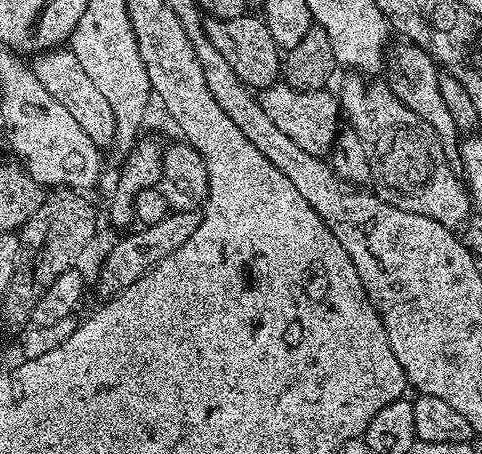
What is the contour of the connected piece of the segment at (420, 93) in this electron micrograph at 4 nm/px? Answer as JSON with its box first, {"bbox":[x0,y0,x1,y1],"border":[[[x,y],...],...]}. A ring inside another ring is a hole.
{"bbox":[384,41,460,164],"border":[[[398,41],[398,44],[391,46],[385,54],[384,63],[394,74],[394,80],[389,80],[388,86],[392,93],[404,104],[412,113],[416,113],[424,122],[428,122],[436,135],[443,143],[444,153],[448,161],[457,164],[460,159],[460,130],[456,121],[452,121],[452,116],[448,113],[448,108],[444,105],[444,100],[440,95],[440,72],[439,64],[435,63],[433,57],[424,49],[420,49],[417,43],[409,41]]]}

